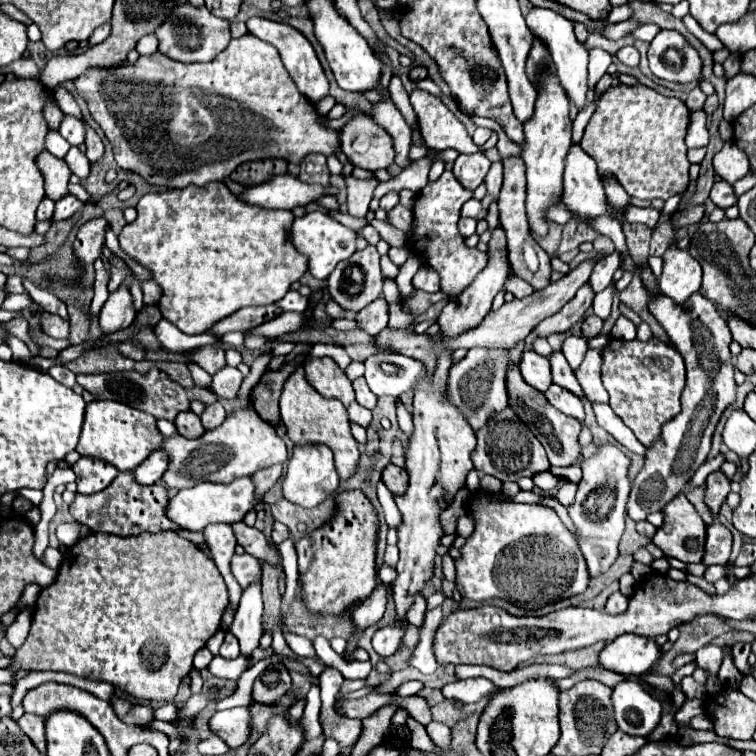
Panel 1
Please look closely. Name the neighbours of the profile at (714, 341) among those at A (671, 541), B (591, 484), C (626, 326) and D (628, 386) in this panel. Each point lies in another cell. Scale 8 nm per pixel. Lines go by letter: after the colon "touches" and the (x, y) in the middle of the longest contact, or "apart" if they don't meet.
A: touches (671, 499)
B: touches (628, 497)
C: apart
D: touches (680, 394)

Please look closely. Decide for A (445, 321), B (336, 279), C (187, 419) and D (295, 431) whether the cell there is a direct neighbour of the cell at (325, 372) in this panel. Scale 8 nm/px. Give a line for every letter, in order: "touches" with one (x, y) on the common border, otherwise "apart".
A: apart
B: apart
C: apart
D: touches (318, 391)

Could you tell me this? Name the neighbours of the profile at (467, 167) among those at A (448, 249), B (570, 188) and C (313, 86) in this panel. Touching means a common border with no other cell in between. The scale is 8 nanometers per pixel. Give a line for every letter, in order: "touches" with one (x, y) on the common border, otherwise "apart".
A: touches (460, 182)
B: apart
C: apart

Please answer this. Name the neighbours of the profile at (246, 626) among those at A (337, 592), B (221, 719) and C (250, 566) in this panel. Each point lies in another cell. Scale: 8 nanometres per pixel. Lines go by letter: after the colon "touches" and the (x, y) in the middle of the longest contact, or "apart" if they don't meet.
A: apart
B: apart
C: touches (251, 583)

